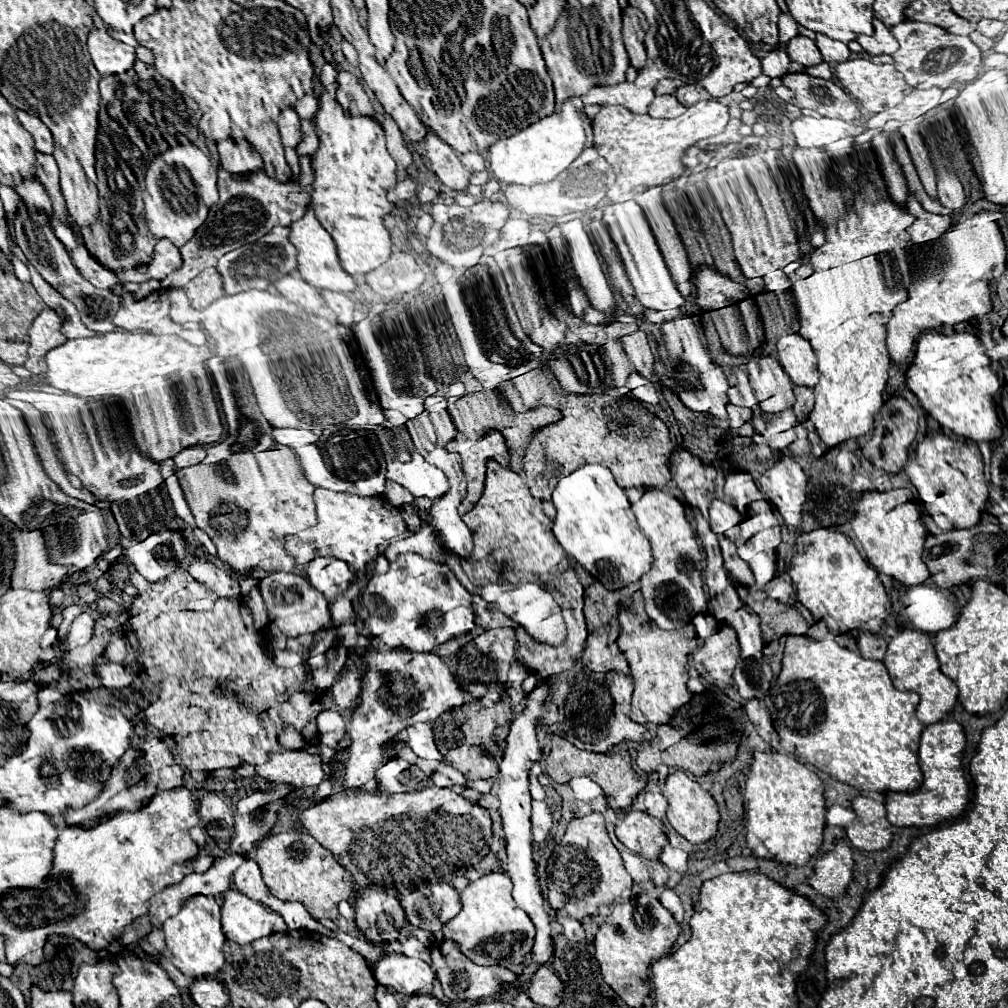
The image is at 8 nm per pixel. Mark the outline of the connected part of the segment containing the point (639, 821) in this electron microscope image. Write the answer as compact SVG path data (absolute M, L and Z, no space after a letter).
M628 812L616 824L618 840L644 860L658 860L662 848L668 844L664 834L664 822L648 812Z

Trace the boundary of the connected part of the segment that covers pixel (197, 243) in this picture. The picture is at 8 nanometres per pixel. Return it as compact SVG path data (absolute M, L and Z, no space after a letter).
M220 168L218 192L220 192L220 200L212 206L204 226L200 226L194 238L180 248L182 266L162 280L162 288L170 288L170 286L182 288L196 274L200 274L200 270L216 266L216 262L224 254L262 238L274 226L290 226L292 222L300 220L304 216L304 210L310 204L310 192L304 190L298 182L290 180L286 184L280 184L268 178L262 170L238 176L238 174L228 174L226 170Z

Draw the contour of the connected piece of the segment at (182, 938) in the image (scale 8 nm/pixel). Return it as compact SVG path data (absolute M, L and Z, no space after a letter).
M192 896L188 898L180 912L172 918L168 918L162 926L166 936L168 954L172 958L172 964L186 976L198 978L198 976L214 976L224 966L224 954L222 946L226 936L222 934L220 926L220 906L216 904L214 896Z

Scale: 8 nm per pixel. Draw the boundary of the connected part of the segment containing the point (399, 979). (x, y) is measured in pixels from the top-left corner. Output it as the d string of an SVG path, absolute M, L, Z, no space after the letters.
M388 954L376 964L376 980L408 996L430 994L434 978L432 968L424 960L404 954Z

